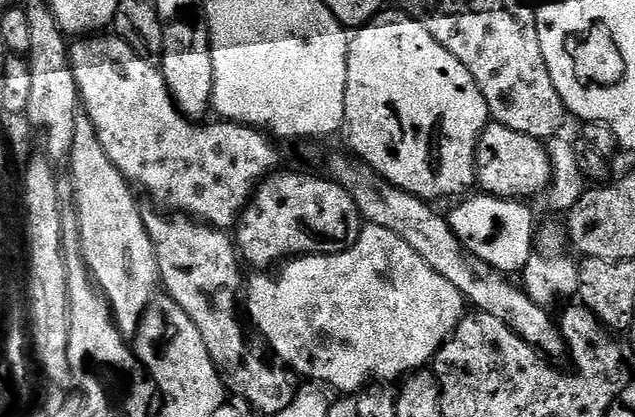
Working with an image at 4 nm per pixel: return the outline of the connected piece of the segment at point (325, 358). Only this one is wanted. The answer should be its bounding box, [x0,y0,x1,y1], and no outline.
[245,224,464,394]

